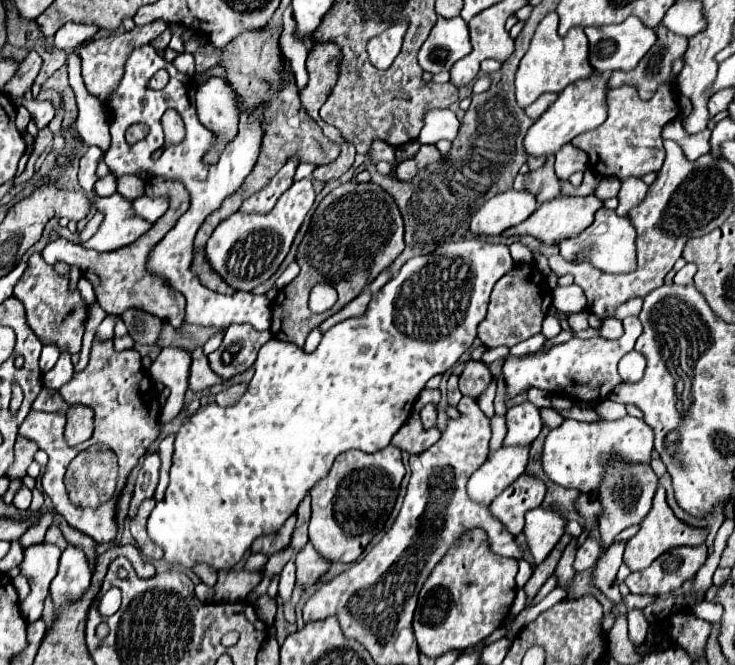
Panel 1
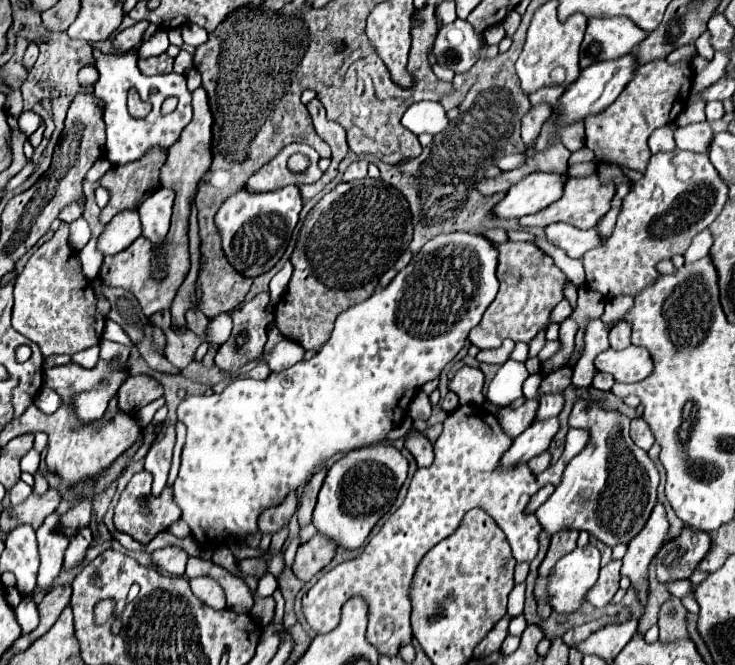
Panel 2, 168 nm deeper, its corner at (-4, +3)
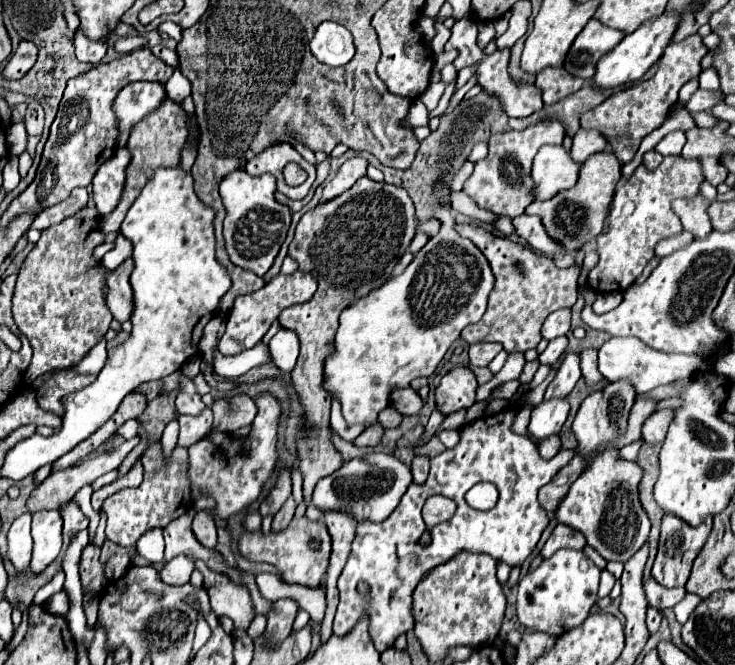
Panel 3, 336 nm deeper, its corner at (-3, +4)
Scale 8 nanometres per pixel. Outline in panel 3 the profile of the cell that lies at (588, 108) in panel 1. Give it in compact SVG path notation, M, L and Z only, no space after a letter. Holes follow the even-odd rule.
M675 10L643 22L633 34L627 34L611 54L607 54L605 58L599 60L597 72L595 72L591 82L595 86L601 86L601 88L615 88L615 86L623 86L627 82L639 80L663 56L665 48L673 40L677 26L679 26L679 12L675 12Z

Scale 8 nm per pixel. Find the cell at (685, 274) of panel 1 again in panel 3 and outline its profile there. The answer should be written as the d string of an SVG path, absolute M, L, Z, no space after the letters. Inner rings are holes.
M697 194L693 198L679 198L671 202L673 212L679 216L685 230L689 230L693 236L705 238L713 228L707 214L709 200L703 194Z

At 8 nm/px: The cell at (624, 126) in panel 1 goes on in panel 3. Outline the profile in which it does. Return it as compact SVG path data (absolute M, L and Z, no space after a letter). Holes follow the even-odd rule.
M693 34L681 42L673 42L673 46L669 46L665 50L653 78L649 78L629 90L617 92L603 104L585 112L581 116L581 126L587 130L597 130L597 132L607 134L611 138L611 150L621 160L621 164L627 164L635 156L641 140L665 122L669 108L677 102L677 94L679 94L681 86L687 84L691 78L699 76L699 72L701 72L699 62L707 52L709 50L703 46L699 34Z

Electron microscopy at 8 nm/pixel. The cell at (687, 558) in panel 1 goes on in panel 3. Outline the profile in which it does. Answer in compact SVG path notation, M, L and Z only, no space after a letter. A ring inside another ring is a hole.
M665 514L661 520L661 538L659 538L659 552L653 564L653 578L665 586L665 588L675 588L675 586L685 586L691 574L691 564L695 560L695 554L703 548L703 542L707 540L707 534L711 532L711 516L705 518L699 526L687 526L679 516L675 514Z

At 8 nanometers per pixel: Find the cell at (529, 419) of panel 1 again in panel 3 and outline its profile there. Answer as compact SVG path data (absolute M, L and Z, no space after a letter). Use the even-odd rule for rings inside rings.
M565 352L563 360L557 368L555 380L551 382L551 386L547 386L545 398L565 398L573 390L573 386L581 378L579 362L581 362L581 358L577 352Z

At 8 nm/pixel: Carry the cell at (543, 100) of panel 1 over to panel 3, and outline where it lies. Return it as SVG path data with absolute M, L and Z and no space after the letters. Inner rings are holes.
M545 68L537 74L535 84L543 92L543 102L553 104L553 102L559 102L561 98L577 92L583 86L583 80L567 74L563 68Z

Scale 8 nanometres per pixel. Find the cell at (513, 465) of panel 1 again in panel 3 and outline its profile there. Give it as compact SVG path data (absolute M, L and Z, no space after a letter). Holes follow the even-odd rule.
M551 398L537 404L531 412L529 434L537 440L543 440L551 434L557 434L565 424L569 414L569 402L565 398Z

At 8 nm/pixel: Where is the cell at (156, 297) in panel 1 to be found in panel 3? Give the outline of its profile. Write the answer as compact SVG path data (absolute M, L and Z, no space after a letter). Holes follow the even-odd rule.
M127 260L123 262L123 266L113 270L107 278L109 290L105 296L105 304L111 310L113 318L119 322L129 320L131 316L131 284L129 284L131 270L133 270L133 262Z

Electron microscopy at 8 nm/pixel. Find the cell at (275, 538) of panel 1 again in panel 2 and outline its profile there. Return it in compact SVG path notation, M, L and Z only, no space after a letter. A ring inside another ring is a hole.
M290 493L288 499L284 499L284 503L280 503L278 507L272 507L272 509L268 509L268 511L264 511L260 515L260 519L258 519L260 531L274 535L276 531L284 529L290 523L290 519L296 513L296 509L298 509L296 493Z

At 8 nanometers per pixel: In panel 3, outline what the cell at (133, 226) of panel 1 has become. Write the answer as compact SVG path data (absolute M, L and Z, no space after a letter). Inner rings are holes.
M119 234L117 240L115 240L115 250L107 252L103 256L103 264L109 268L109 270L115 270L119 264L123 264L127 258L131 258L131 244L125 242L125 238Z

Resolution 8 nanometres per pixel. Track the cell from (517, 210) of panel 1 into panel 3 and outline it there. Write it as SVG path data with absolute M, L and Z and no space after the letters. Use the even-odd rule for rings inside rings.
M541 146L533 160L535 200L545 200L561 190L571 188L579 178L581 164L575 162L563 146Z

